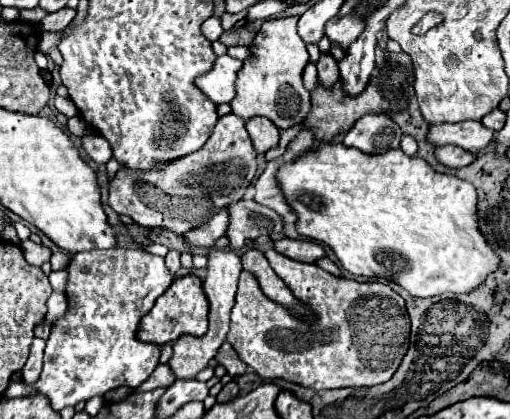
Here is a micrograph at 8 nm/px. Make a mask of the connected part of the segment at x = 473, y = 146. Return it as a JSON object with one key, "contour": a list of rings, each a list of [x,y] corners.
{"contour":[[[457,122],[457,124],[433,124],[427,132],[427,142],[439,146],[459,146],[469,152],[485,148],[493,138],[493,130],[487,130],[481,122]]]}

